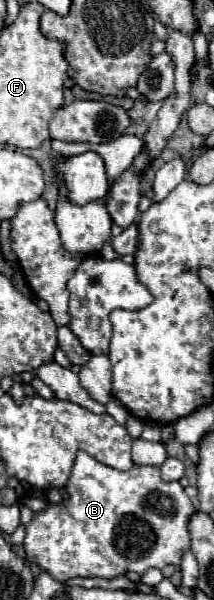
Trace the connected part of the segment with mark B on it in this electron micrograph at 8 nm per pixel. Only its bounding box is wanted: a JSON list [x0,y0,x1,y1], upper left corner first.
[25,451,195,583]

